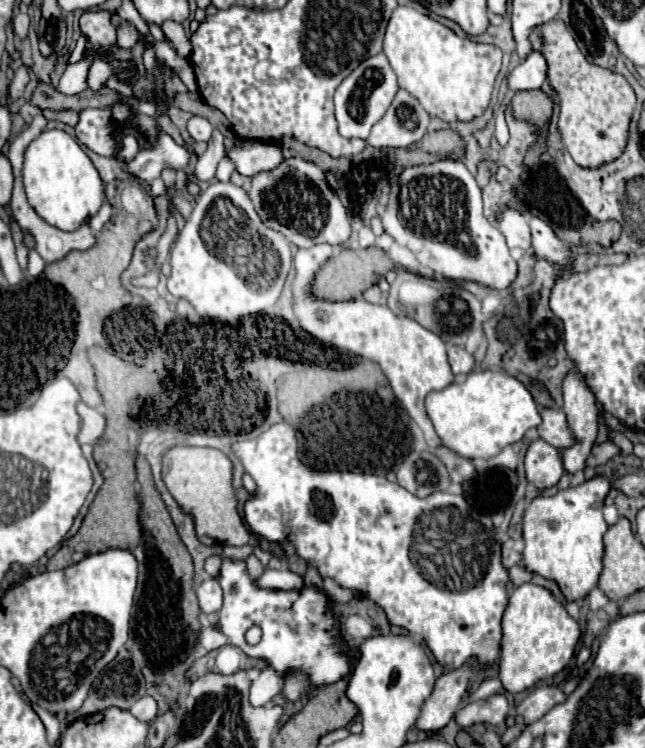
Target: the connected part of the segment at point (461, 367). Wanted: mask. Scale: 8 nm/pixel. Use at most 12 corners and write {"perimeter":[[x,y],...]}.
{"perimeter":[[448,344],[448,362],[454,374],[474,370],[474,356],[462,346]]}

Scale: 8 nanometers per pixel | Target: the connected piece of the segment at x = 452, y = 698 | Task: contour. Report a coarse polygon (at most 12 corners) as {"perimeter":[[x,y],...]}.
{"perimeter":[[472,662],[442,672],[422,706],[416,728],[436,732],[452,720]]}

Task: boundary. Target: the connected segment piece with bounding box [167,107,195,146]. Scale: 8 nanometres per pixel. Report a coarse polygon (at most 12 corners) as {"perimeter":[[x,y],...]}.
{"perimeter":[[171,108],[168,116],[178,128],[184,142],[191,146],[194,139],[189,135],[187,122],[192,114],[179,108]]}

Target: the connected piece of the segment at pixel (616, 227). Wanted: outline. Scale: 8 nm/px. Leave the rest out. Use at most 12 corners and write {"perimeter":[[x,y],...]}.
{"perimeter":[[592,222],[580,228],[582,244],[610,246],[620,224]]}

